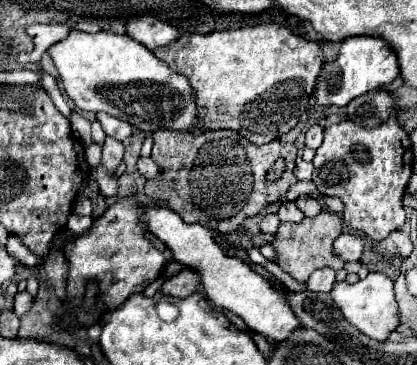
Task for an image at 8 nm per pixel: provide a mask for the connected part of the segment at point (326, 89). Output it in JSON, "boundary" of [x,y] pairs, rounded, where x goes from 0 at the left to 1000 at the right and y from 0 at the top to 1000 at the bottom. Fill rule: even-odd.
{"boundary":[[[844,99],[820,115],[815,148],[796,175],[782,175],[763,208],[758,279],[772,290],[830,290],[844,268],[878,258],[882,247],[935,230],[959,203],[954,153],[926,110],[897,99]]]}

